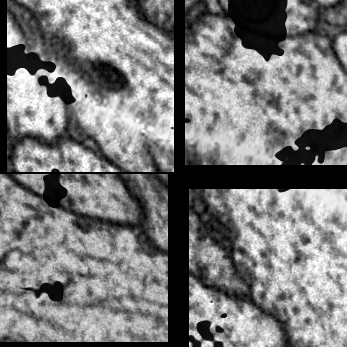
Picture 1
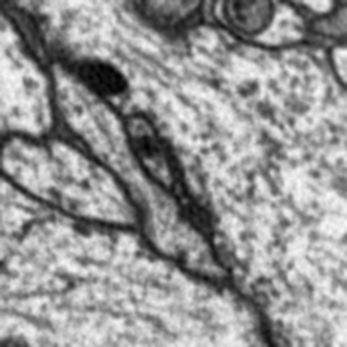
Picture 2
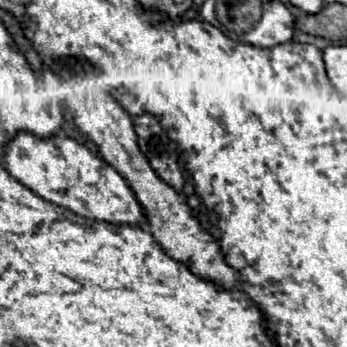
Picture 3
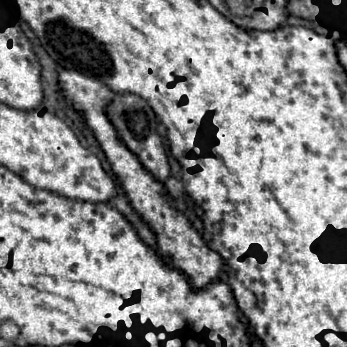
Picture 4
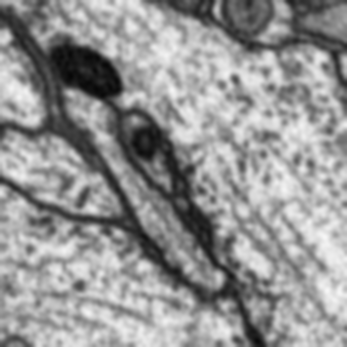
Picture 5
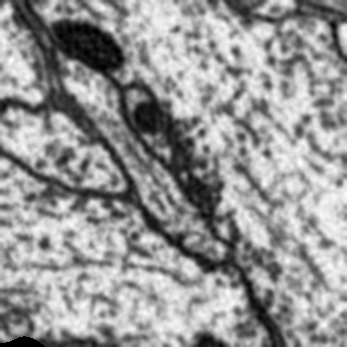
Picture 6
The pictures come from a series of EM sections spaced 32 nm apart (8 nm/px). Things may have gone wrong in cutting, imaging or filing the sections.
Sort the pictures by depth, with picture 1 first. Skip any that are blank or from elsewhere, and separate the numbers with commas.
1, 2, 3, 6, 5, 4

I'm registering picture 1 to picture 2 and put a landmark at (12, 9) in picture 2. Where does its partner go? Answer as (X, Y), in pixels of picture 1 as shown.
(12, 6)

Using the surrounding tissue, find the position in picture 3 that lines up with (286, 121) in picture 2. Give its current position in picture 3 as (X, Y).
(296, 120)

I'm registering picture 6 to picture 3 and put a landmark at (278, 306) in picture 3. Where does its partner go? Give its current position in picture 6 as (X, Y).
(269, 278)

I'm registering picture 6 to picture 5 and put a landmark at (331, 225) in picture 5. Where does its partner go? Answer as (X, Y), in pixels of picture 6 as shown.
(332, 197)

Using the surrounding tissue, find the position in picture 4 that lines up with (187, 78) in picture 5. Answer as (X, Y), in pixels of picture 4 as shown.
(183, 61)

